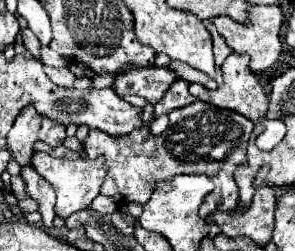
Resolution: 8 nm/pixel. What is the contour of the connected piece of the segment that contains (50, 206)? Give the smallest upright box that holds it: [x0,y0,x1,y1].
[20,166,56,228]

